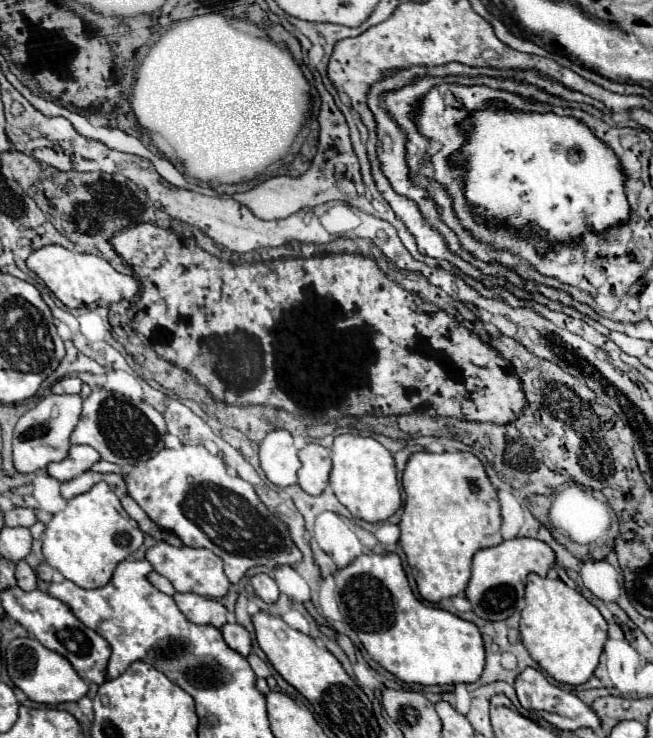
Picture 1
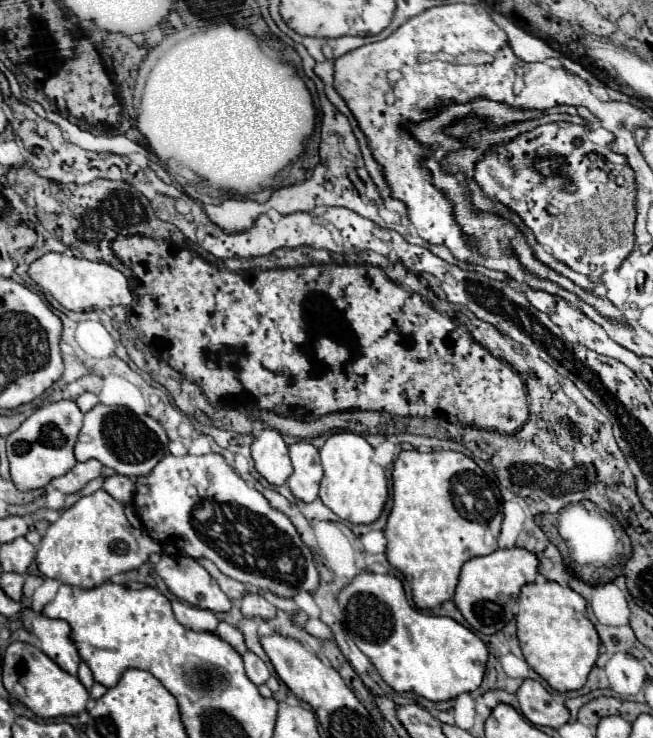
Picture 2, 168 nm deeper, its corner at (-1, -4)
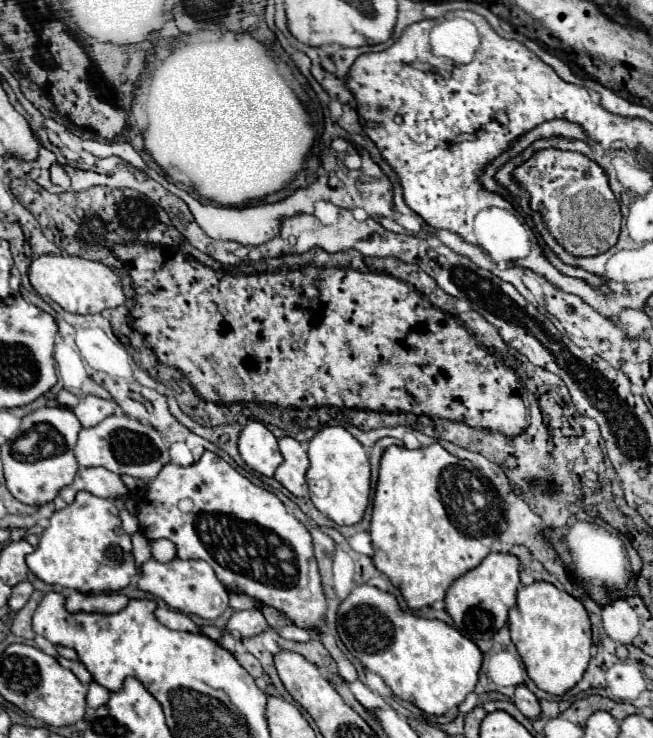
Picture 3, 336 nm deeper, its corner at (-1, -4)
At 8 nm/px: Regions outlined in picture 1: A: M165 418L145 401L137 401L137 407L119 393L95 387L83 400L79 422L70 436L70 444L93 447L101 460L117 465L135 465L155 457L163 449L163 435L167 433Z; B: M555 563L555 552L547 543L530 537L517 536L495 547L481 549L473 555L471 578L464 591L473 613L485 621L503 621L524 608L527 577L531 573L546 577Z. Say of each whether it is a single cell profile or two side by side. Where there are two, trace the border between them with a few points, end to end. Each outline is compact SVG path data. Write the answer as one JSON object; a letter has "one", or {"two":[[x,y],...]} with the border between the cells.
{"A":"one","B":"one"}

